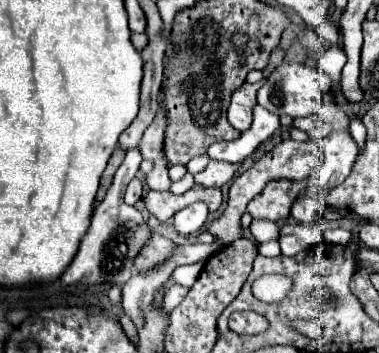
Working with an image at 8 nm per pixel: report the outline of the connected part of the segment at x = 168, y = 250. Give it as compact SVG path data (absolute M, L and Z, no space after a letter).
M152 234L150 242L142 248L142 252L136 256L134 260L134 266L138 272L148 272L148 270L154 270L156 266L162 266L164 260L172 258L176 250L176 244L164 236L158 236L158 234Z

